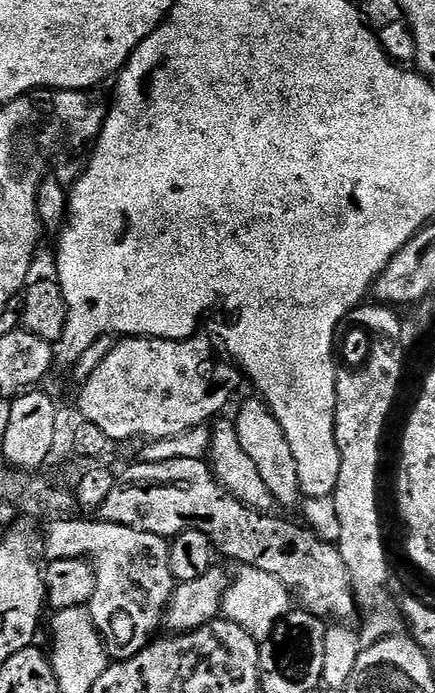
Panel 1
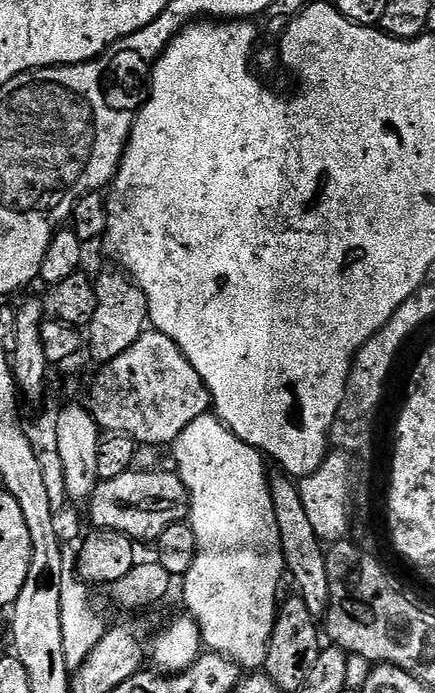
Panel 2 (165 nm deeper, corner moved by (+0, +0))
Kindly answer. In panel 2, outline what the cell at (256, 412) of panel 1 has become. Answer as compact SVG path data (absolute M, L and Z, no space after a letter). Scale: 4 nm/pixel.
M279 474L269 479L271 490L271 502L274 503L274 514L278 526L278 532L282 542L284 565L289 577L293 578L297 593L303 598L306 608L312 617L317 620L323 619L328 612L329 600L333 595L333 585L329 578L328 559L325 547L318 539L311 523L307 520L306 510L303 509L300 489L295 481Z

